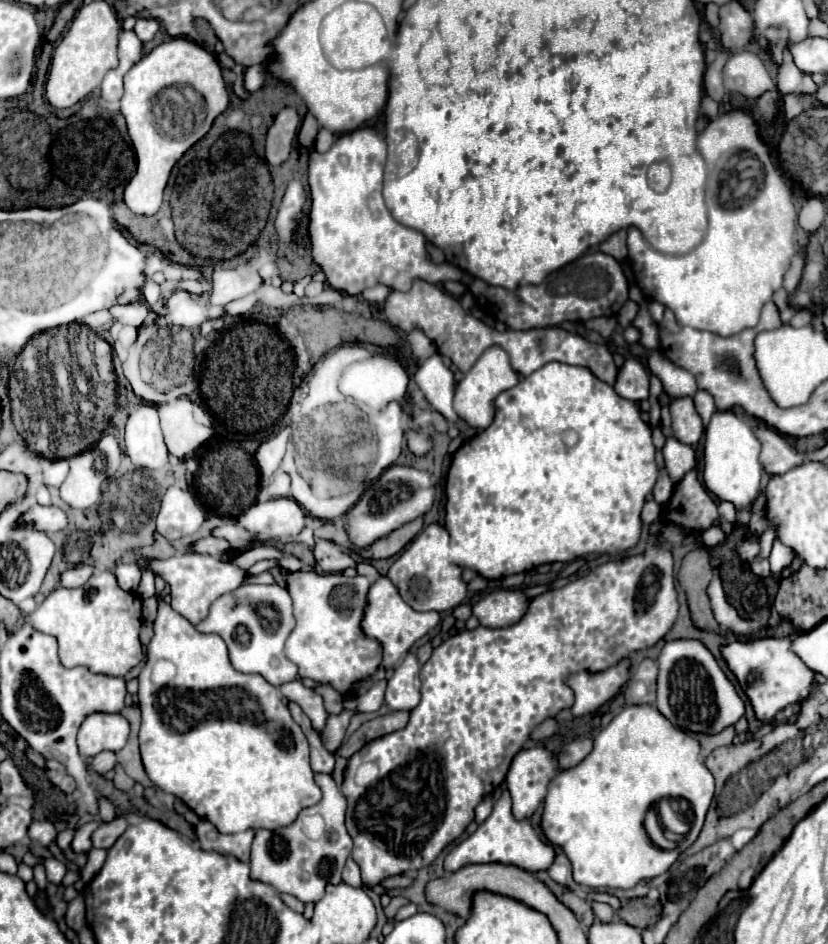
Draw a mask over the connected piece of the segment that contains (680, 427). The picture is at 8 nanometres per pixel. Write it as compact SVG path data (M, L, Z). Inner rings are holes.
M674 398L670 402L670 416L674 436L684 444L698 444L704 432L704 424L694 408L692 398Z

